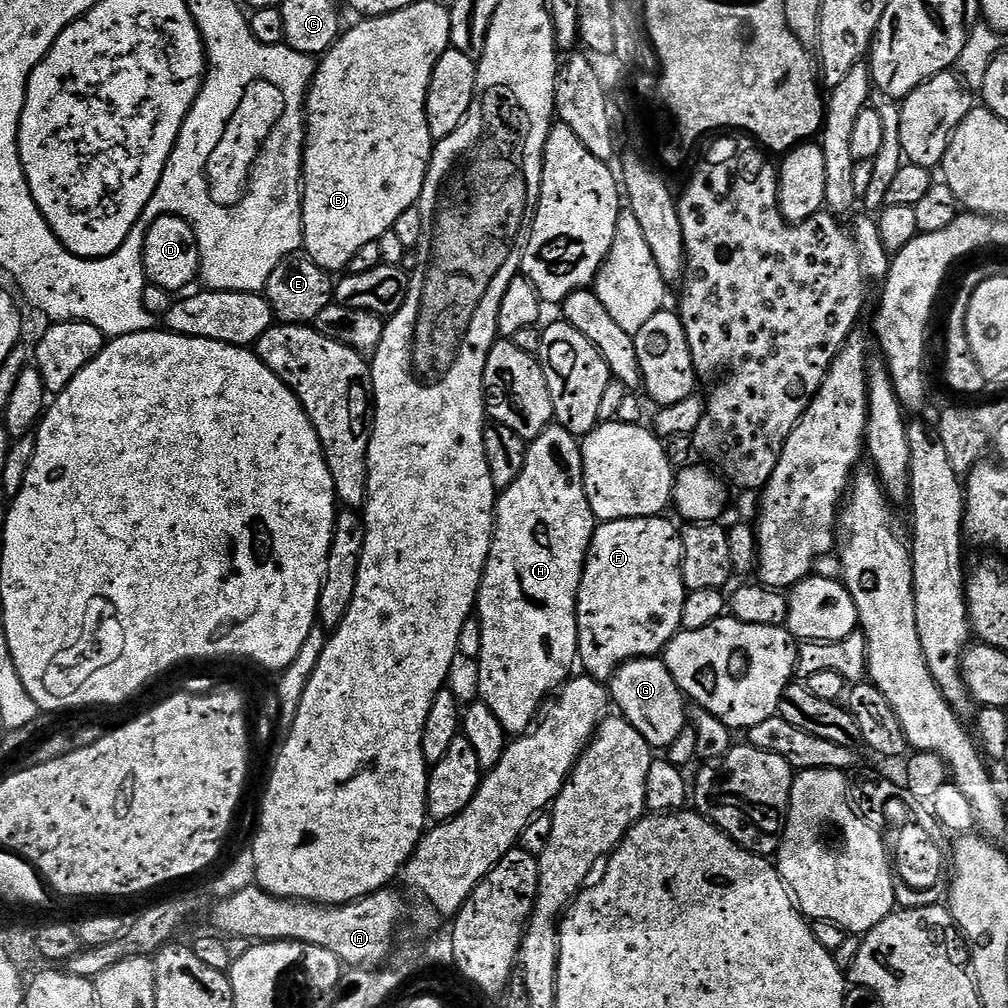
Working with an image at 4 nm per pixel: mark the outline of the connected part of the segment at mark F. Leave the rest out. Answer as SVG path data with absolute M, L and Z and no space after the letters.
M668 518L606 520L592 536L576 599L576 621L578 664L594 680L611 681L630 660L659 657L681 631L686 595L680 569L682 532L664 519Z

